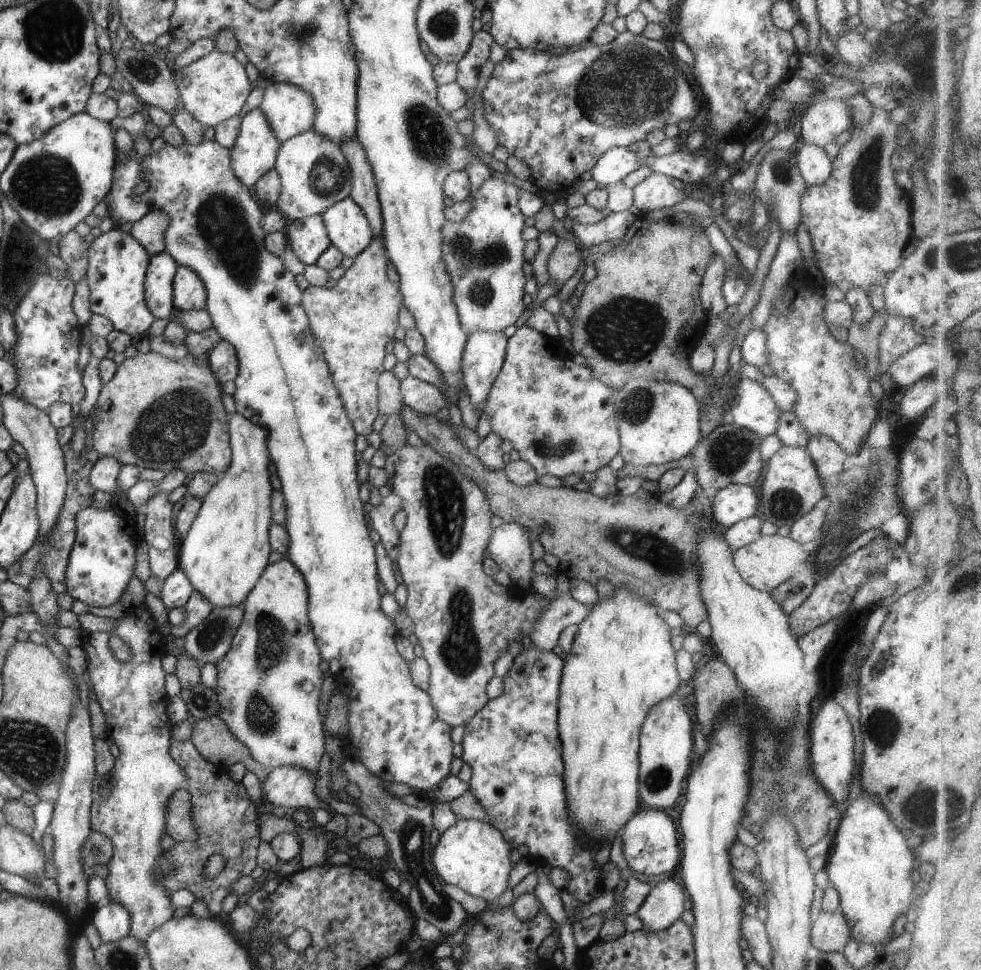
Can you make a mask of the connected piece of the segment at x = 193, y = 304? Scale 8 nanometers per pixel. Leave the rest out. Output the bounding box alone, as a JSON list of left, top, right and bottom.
[173,266,207,310]

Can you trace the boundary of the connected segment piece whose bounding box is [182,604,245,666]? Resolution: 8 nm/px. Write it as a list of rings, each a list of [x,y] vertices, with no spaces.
[[[243,604],[214,607],[212,612],[185,636],[182,650],[202,666],[217,662],[230,650],[233,636],[241,625]]]

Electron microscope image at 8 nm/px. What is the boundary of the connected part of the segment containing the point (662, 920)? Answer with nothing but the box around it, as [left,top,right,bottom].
[635,878,684,930]

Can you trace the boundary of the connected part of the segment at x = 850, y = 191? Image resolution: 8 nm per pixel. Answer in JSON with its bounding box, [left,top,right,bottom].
[801,106,925,374]

